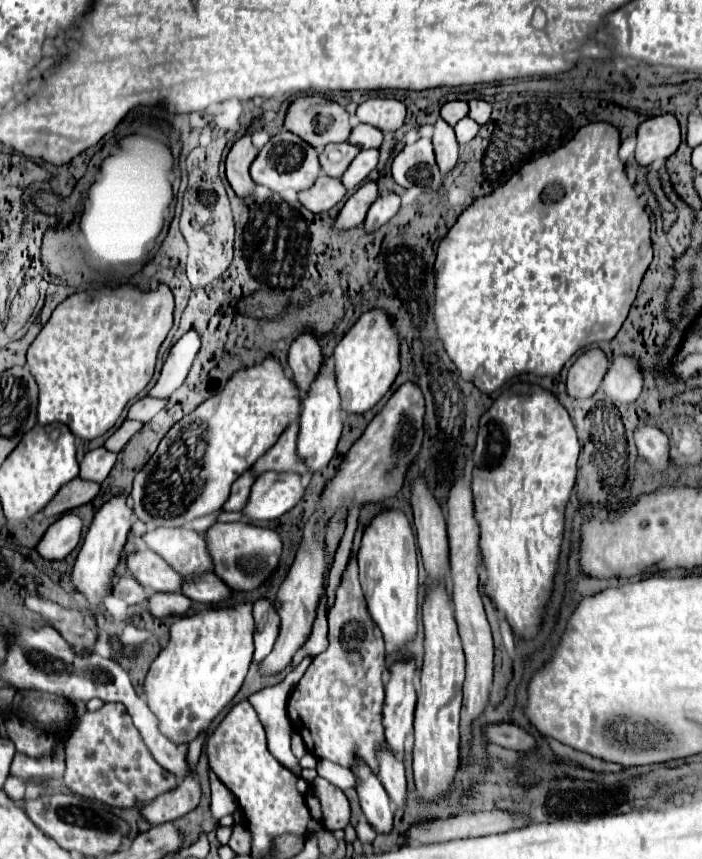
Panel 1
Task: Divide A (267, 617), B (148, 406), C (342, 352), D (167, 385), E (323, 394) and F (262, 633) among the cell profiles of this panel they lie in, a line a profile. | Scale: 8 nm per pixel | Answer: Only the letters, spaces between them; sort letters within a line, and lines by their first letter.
A F
B
C
D
E

